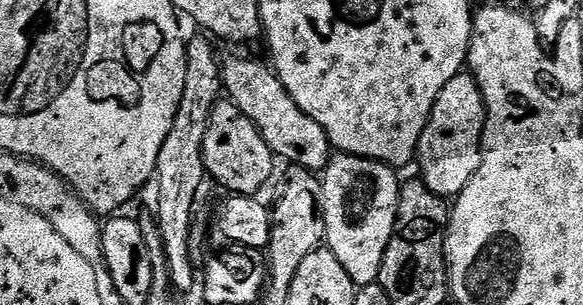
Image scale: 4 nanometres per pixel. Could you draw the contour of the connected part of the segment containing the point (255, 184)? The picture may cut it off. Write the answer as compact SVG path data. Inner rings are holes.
M230 102L216 104L209 118L209 126L205 130L205 142L203 143L203 165L207 168L207 176L215 179L223 188L231 187L232 193L255 196L270 182L271 175L275 172L275 163L277 163L275 153L271 151L271 147L267 145L253 121L236 104Z

